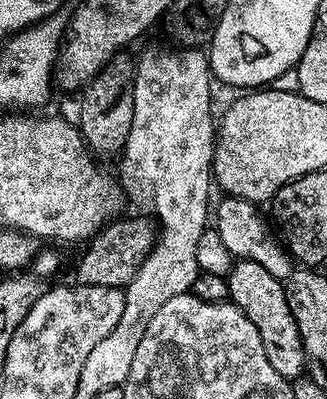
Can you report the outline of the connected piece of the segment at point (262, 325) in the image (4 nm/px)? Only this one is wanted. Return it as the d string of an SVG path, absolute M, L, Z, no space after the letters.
M237 260L229 270L226 280L232 304L237 305L248 316L254 327L258 327L266 359L270 359L270 367L274 367L274 371L278 371L278 375L283 377L299 378L305 372L302 339L299 337L298 324L288 307L281 278L270 275L270 271L266 271L266 267L261 267L259 263Z

